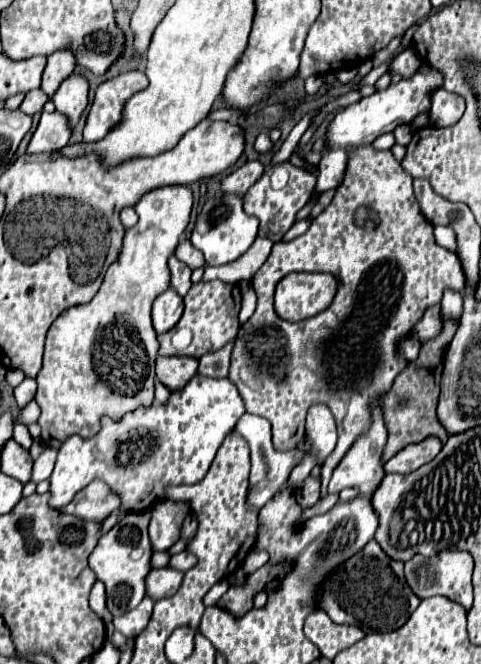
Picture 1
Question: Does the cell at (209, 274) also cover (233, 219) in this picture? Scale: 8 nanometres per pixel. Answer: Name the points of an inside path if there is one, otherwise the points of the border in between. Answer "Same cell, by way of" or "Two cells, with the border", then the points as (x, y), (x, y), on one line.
Two cells, with the border (206, 265), (223, 266), (229, 264), (230, 262), (238, 260), (238, 258), (241, 258), (242, 255), (252, 246), (254, 240), (257, 238), (258, 235)

